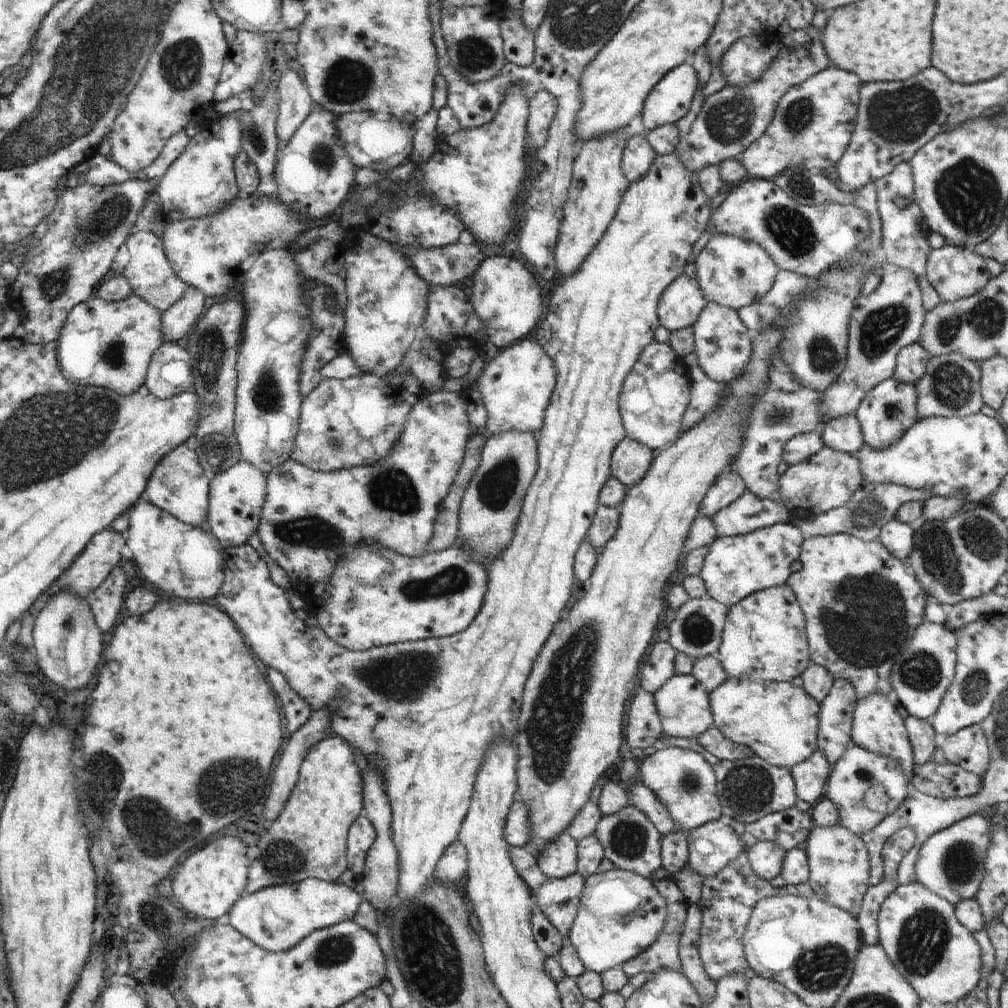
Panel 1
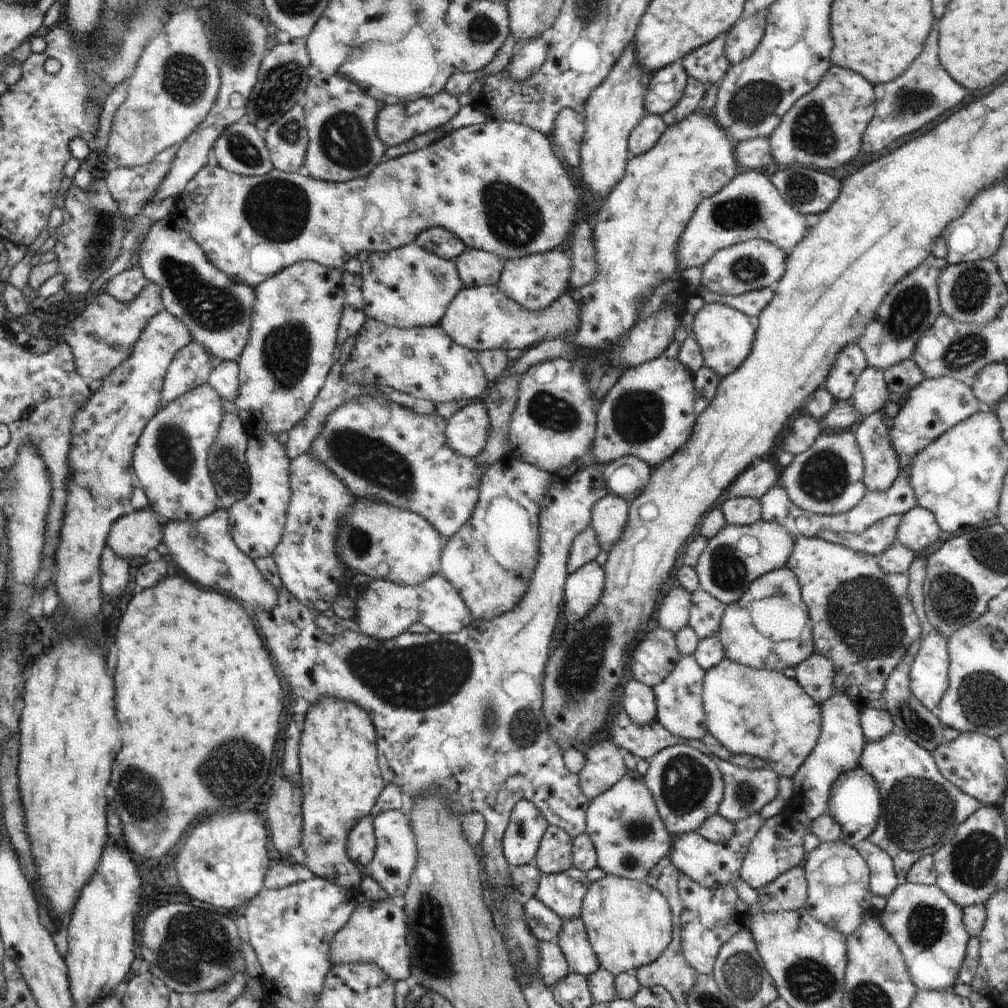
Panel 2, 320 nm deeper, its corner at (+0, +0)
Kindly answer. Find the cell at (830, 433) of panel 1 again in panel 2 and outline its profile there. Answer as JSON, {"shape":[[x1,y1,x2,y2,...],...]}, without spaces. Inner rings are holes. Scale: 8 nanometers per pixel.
{"shape":[[868,365,858,376,850,402,859,416,867,417,872,413,883,412,888,400,895,397,887,387,883,371]]}

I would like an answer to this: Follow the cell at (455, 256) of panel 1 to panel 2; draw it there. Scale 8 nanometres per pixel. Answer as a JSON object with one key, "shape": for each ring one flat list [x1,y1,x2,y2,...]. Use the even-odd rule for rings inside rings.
{"shape":[[468,249,453,258,464,287,496,285,500,280,504,261,499,256,486,251]]}

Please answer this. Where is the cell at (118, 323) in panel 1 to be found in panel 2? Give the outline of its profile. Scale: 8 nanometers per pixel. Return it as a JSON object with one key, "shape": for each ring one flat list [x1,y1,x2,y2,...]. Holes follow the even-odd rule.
{"shape":[[148,282,131,303,120,302,106,292,99,292,64,332,63,339,72,351,77,373,86,380,104,379,130,356,146,323,164,310,160,288,154,283]]}

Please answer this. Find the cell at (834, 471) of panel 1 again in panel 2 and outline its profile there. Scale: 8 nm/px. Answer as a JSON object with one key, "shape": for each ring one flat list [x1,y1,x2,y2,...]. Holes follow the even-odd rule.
{"shape":[[822,432,814,444,795,455,792,462,780,470,780,484,788,498,802,510,817,515,850,512,865,495,865,464,856,437,851,432]]}

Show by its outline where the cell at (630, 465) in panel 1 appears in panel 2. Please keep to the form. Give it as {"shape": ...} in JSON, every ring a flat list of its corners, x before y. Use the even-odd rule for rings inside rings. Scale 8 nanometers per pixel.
{"shape":[[628,455,606,463,602,471,609,495,635,492,638,496,650,480,652,466,637,456]]}

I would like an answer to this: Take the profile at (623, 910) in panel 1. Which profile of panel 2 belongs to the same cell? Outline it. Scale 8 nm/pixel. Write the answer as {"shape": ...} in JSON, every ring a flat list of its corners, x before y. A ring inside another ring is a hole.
{"shape":[[606,875,594,881,585,894,579,917,584,923,600,968,614,976,654,962,672,939,668,901,645,880]]}

